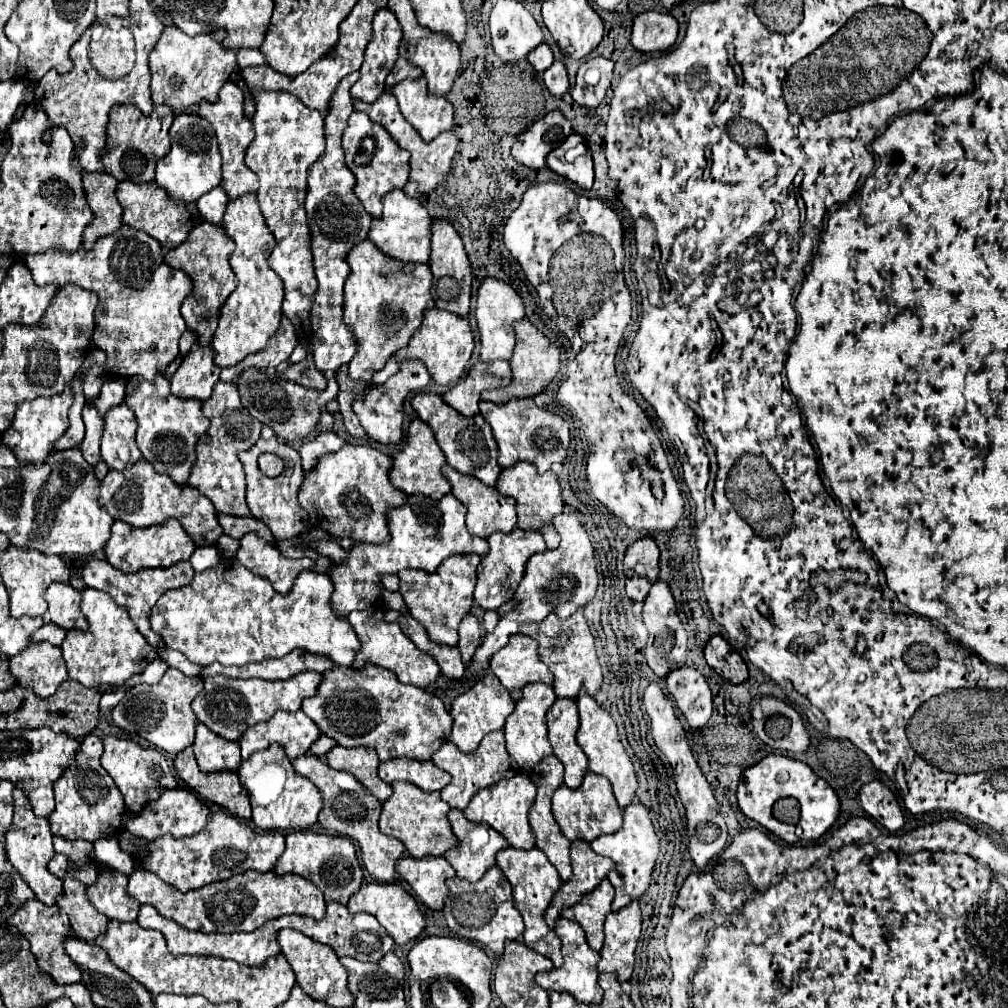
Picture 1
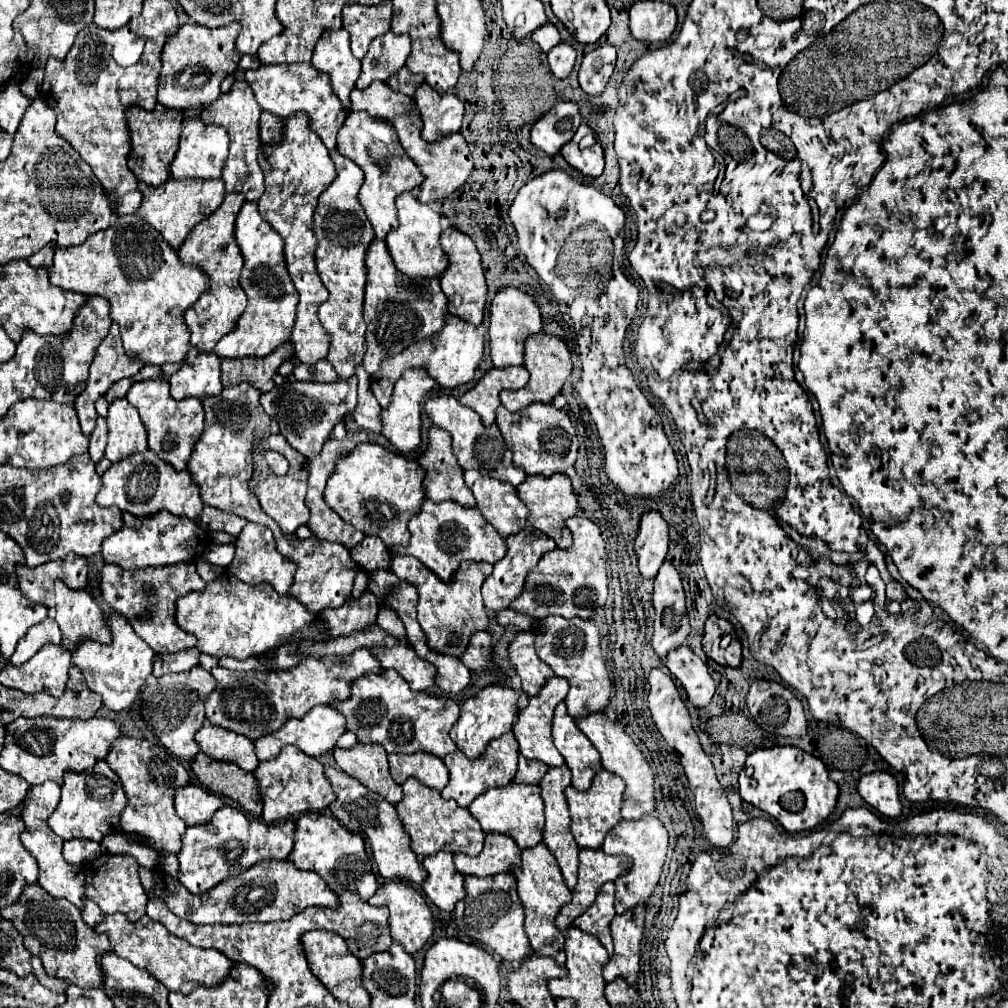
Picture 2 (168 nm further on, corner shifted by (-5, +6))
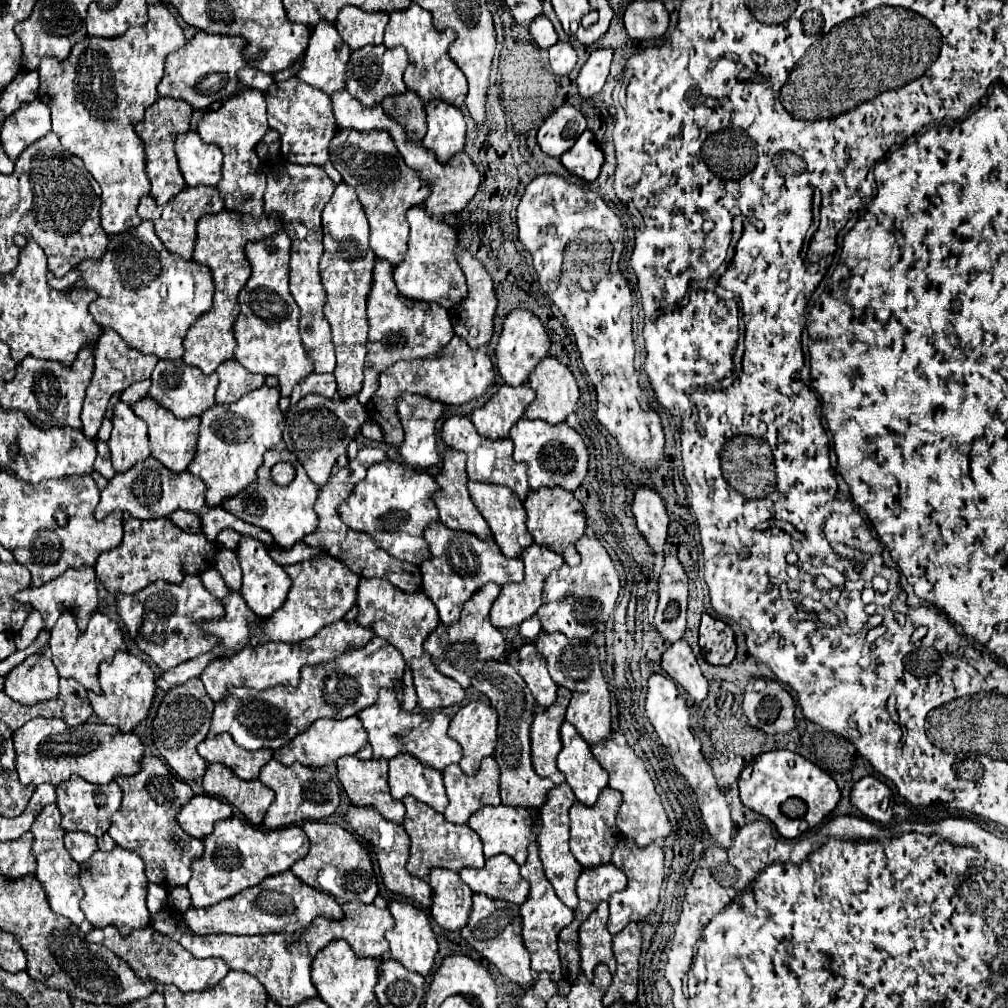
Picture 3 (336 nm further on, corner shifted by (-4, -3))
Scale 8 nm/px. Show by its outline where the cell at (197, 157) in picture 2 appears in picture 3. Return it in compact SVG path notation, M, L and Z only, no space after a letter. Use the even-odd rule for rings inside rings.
M189 130L185 134L179 134L175 148L179 170L187 186L217 186L217 182L221 180L223 164L223 154L217 144L207 144L199 138L197 132Z

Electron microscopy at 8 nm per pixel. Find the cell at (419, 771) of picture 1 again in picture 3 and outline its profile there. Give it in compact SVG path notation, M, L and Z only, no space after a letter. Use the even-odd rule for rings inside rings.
M411 754L389 760L389 788L391 796L397 800L411 794L437 812L443 812L447 806L443 774L431 766L421 764Z

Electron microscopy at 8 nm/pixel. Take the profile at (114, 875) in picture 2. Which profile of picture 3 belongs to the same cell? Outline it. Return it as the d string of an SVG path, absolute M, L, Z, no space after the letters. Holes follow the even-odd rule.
M119 846L109 854L93 854L93 858L85 862L85 866L81 866L81 886L85 890L81 910L95 928L113 924L121 934L129 934L131 930L145 928L149 924L149 910L145 904L147 876L139 854L133 854Z

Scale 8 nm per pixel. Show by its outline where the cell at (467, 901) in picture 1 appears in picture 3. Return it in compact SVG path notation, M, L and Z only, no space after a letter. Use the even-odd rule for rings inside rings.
M475 894L473 910L469 922L461 928L461 936L467 940L471 948L475 948L483 958L497 966L501 974L515 980L521 986L531 986L535 982L533 970L529 966L529 952L523 946L523 920L519 914L519 906L513 902L505 902L499 898L489 898L483 894Z

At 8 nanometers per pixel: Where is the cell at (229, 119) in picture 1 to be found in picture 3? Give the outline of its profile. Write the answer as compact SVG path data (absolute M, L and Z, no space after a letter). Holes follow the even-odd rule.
M241 88L237 94L225 100L219 110L209 110L197 126L199 136L205 142L217 144L225 154L223 178L217 184L217 190L225 200L225 208L237 210L241 214L249 214L253 218L263 214L263 190L267 180L261 162L255 154L255 146L265 136L267 130L269 124L265 114L265 96L261 90L255 88Z

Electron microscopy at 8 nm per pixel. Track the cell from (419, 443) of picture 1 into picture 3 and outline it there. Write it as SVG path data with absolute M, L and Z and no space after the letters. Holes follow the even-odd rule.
M447 448L443 452L443 466L441 466L441 472L435 476L435 482L439 484L439 490L433 492L431 500L435 502L437 510L439 510L439 518L441 522L447 526L447 528L453 528L453 530L465 530L465 532L473 532L477 536L491 536L491 530L487 526L487 522L483 520L483 516L479 514L479 510L475 508L473 500L469 498L469 492L467 492L467 474L465 474L465 454L461 454L459 450L455 448Z

